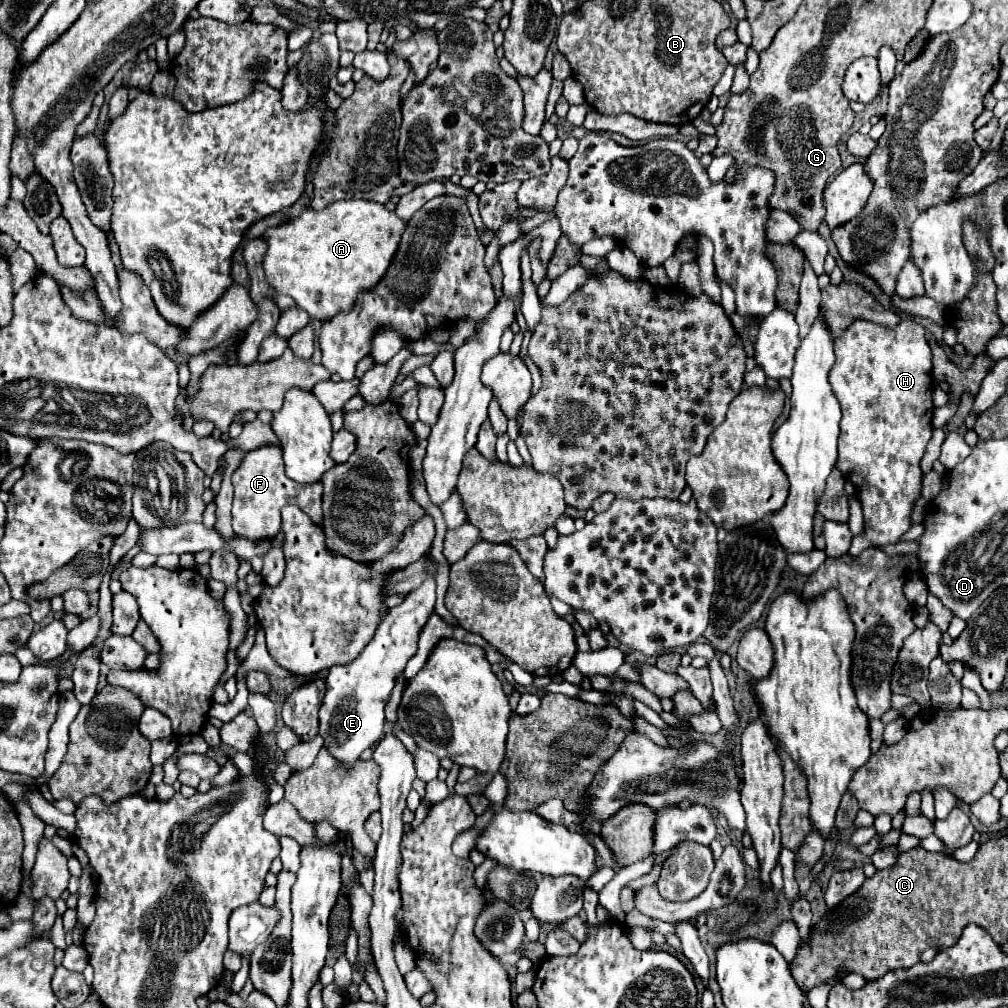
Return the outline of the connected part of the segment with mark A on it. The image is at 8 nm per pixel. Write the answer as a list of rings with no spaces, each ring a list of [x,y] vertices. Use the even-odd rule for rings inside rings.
[[[351,199],[351,201],[337,201],[321,211],[313,211],[307,207],[305,213],[297,217],[297,221],[277,225],[265,231],[265,239],[269,245],[263,259],[267,283],[273,291],[293,297],[295,303],[301,309],[305,309],[311,319],[327,321],[337,313],[351,311],[361,291],[371,291],[373,287],[377,287],[377,283],[383,279],[387,267],[393,261],[403,231],[405,223],[381,203]]]

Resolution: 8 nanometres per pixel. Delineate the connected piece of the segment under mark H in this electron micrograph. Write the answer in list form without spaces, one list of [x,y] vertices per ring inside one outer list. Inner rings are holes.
[[[861,319],[853,321],[853,325],[849,325],[849,329],[845,329],[845,333],[835,341],[835,363],[829,371],[829,383],[843,411],[839,459],[835,467],[855,485],[865,517],[865,535],[853,537],[847,551],[851,557],[857,557],[871,545],[897,543],[899,537],[911,527],[909,517],[913,511],[913,501],[919,497],[923,479],[919,461],[933,431],[931,347],[927,343],[925,327],[915,319],[903,319],[895,329]]]

